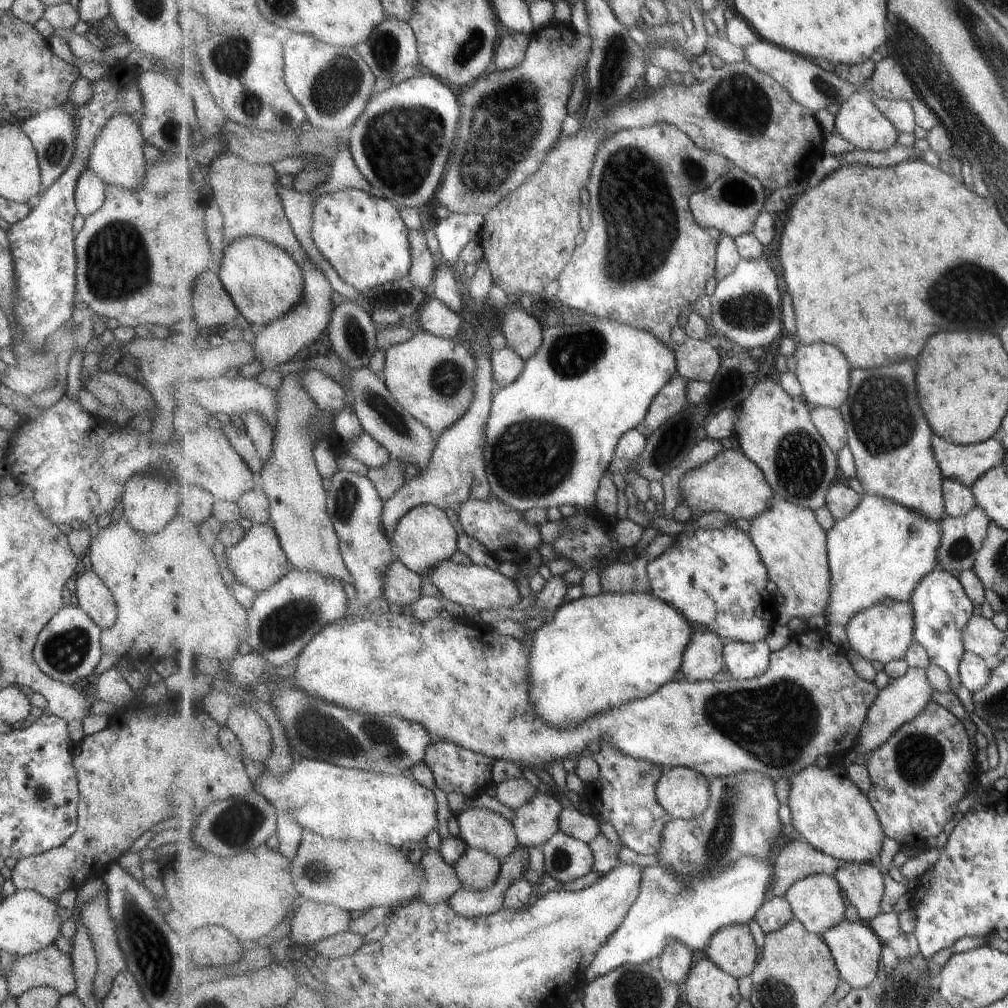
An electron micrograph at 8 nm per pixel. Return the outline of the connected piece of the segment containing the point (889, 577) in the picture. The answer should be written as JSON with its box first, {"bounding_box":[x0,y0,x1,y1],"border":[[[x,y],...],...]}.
{"bounding_box":[826,495,942,648],"border":[[[863,495],[862,504],[849,518],[840,520],[832,531],[828,531],[828,559],[830,562],[832,591],[826,629],[836,643],[850,648],[847,625],[853,617],[885,600],[892,603],[911,603],[915,590],[922,580],[940,568],[938,550],[942,545],[940,522],[929,520],[921,513],[902,504],[880,496]]]}

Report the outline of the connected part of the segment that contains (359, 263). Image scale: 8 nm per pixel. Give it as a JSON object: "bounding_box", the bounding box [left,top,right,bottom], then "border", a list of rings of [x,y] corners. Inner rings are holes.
{"bounding_box":[311,189,412,293],"border":[[[345,189],[324,194],[317,199],[311,214],[311,238],[322,256],[335,268],[340,278],[360,293],[378,289],[410,276],[412,246],[410,229],[399,216],[398,207],[383,196],[376,197],[367,191]]]}

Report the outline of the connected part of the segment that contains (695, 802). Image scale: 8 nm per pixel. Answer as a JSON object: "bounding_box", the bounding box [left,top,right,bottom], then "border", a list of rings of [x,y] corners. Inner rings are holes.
{"bounding_box":[656,767,710,819],"border":[[[687,767],[664,770],[656,789],[659,804],[673,819],[701,817],[710,805],[710,780]]]}

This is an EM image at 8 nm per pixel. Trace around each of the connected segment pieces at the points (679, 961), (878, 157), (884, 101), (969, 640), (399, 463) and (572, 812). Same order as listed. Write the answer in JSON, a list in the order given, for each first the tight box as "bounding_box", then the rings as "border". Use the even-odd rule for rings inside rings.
[{"bounding_box":[660,939,698,984],"border":[[[671,939],[660,956],[660,969],[671,982],[685,984],[698,957],[694,950],[683,944],[683,941]]]},{"bounding_box":[839,143,916,166],"border":[[[897,143],[893,148],[884,151],[866,151],[863,149],[853,150],[849,154],[839,157],[839,160],[845,160],[849,164],[867,164],[867,166],[897,166],[905,160],[915,158],[916,148],[905,148]]]},{"bounding_box":[869,89,917,132],"border":[[[872,89],[869,90],[869,94],[879,110],[882,110],[882,113],[894,123],[898,132],[915,132],[917,130],[916,112],[912,103],[879,96]]]},{"bounding_box":[964,616,1005,664],"border":[[[972,616],[971,622],[964,631],[966,652],[977,655],[992,664],[999,647],[1003,645],[1005,632],[999,632],[989,620],[981,616]]]},{"bounding_box":[366,458,407,502],"border":[[[391,458],[386,465],[369,468],[366,476],[374,482],[384,502],[390,501],[407,482],[405,463],[401,459]]]},{"bounding_box":[559,806,601,844],"border":[[[578,806],[563,809],[559,817],[559,824],[561,831],[565,834],[589,844],[601,834],[601,828],[595,816],[582,813]]]}]

